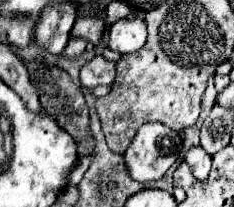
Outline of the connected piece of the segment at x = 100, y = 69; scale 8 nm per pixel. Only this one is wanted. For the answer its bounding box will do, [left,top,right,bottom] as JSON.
[79,56,115,90]

